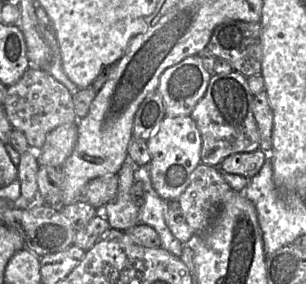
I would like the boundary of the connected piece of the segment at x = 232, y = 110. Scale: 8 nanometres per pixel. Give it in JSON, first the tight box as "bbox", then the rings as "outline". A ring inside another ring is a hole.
{"bbox":[191,71,259,167],"outline":[[[237,71],[211,76],[206,92],[191,117],[201,135],[201,164],[218,167],[227,157],[259,149],[259,132],[253,115],[253,97],[247,77]]]}

